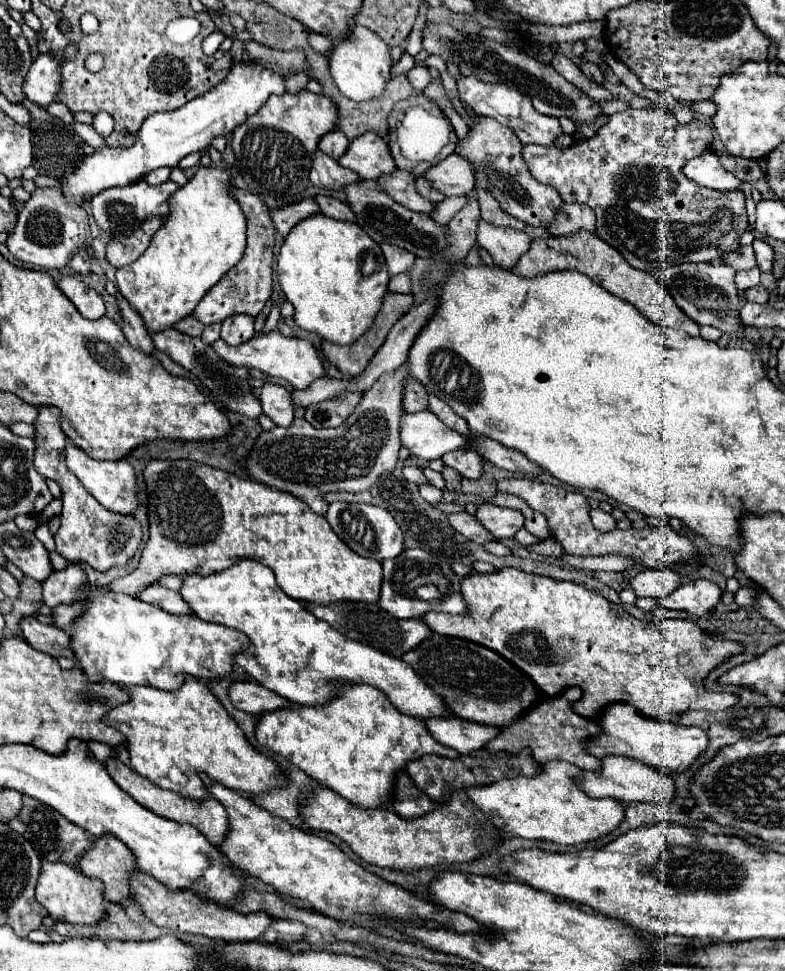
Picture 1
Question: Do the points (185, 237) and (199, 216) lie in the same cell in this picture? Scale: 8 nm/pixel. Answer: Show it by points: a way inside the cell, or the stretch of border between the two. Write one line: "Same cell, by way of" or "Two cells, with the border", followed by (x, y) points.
Same cell, by way of (189, 228)

